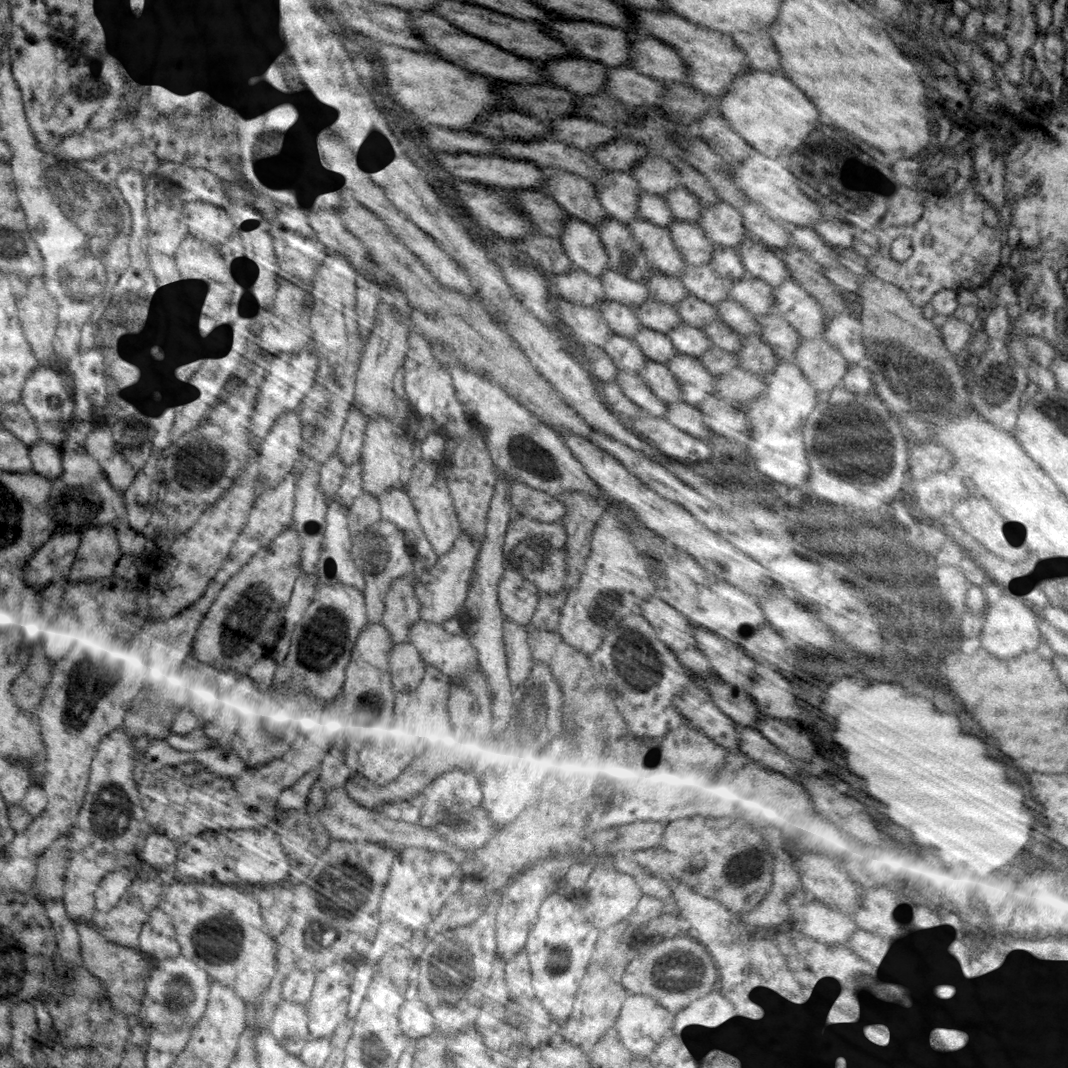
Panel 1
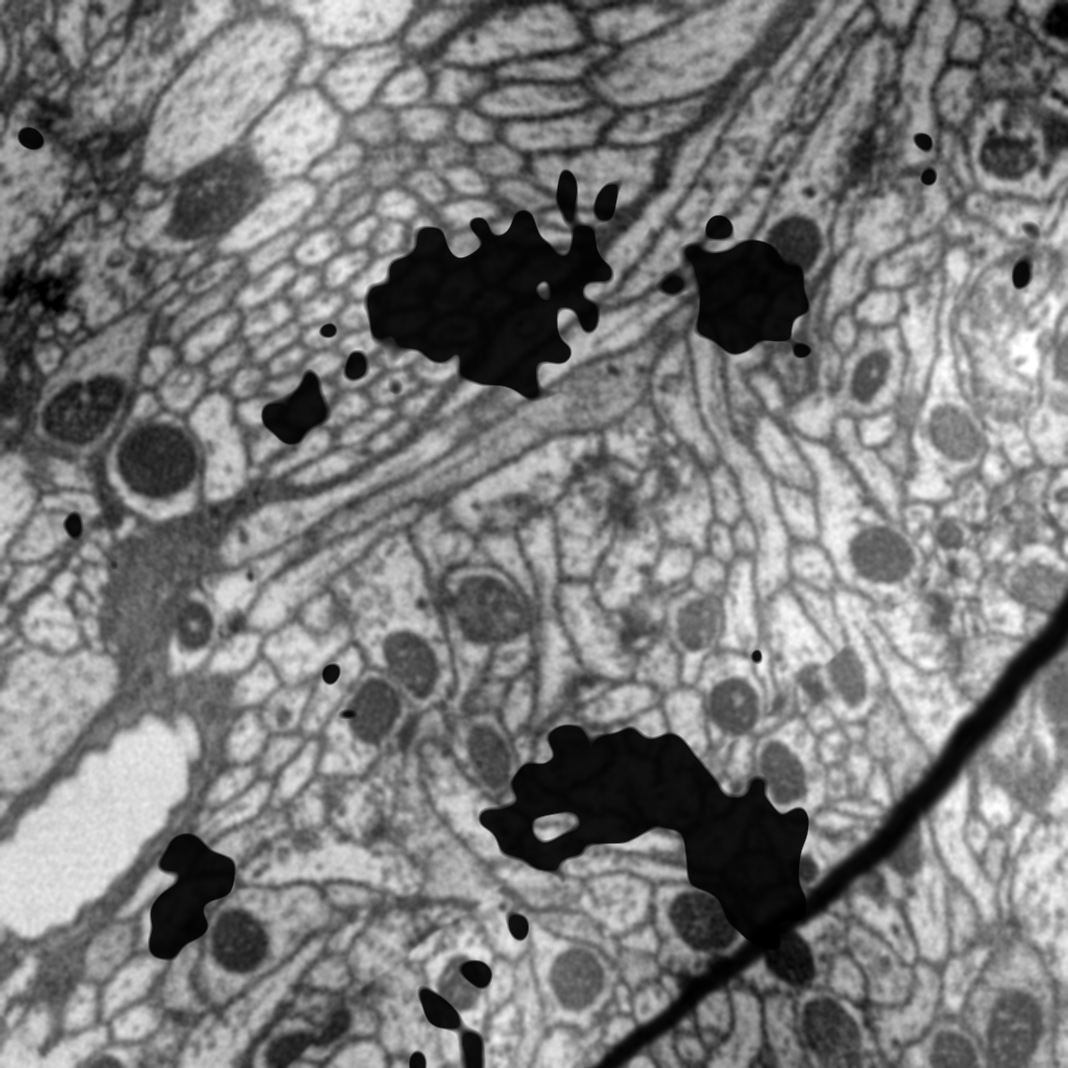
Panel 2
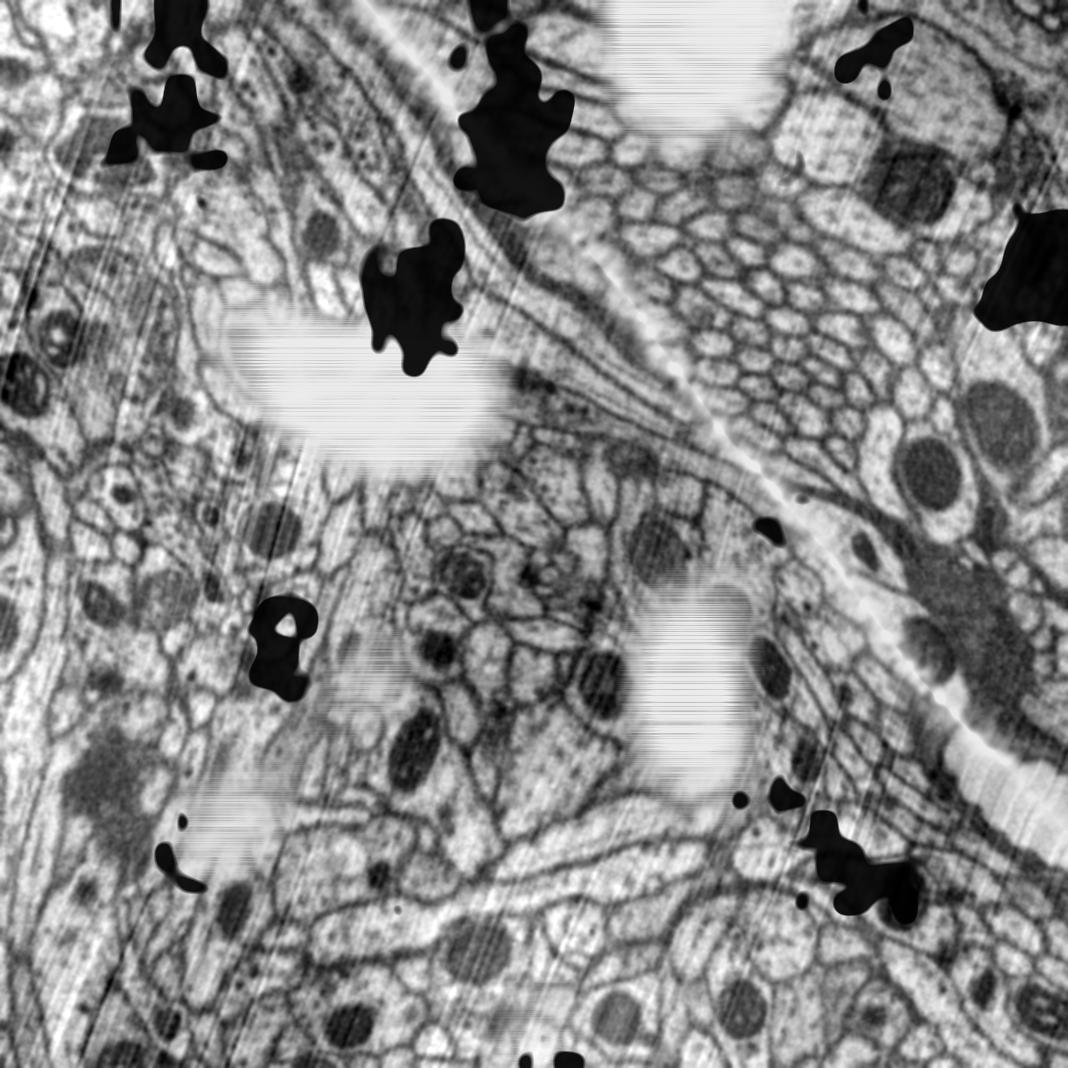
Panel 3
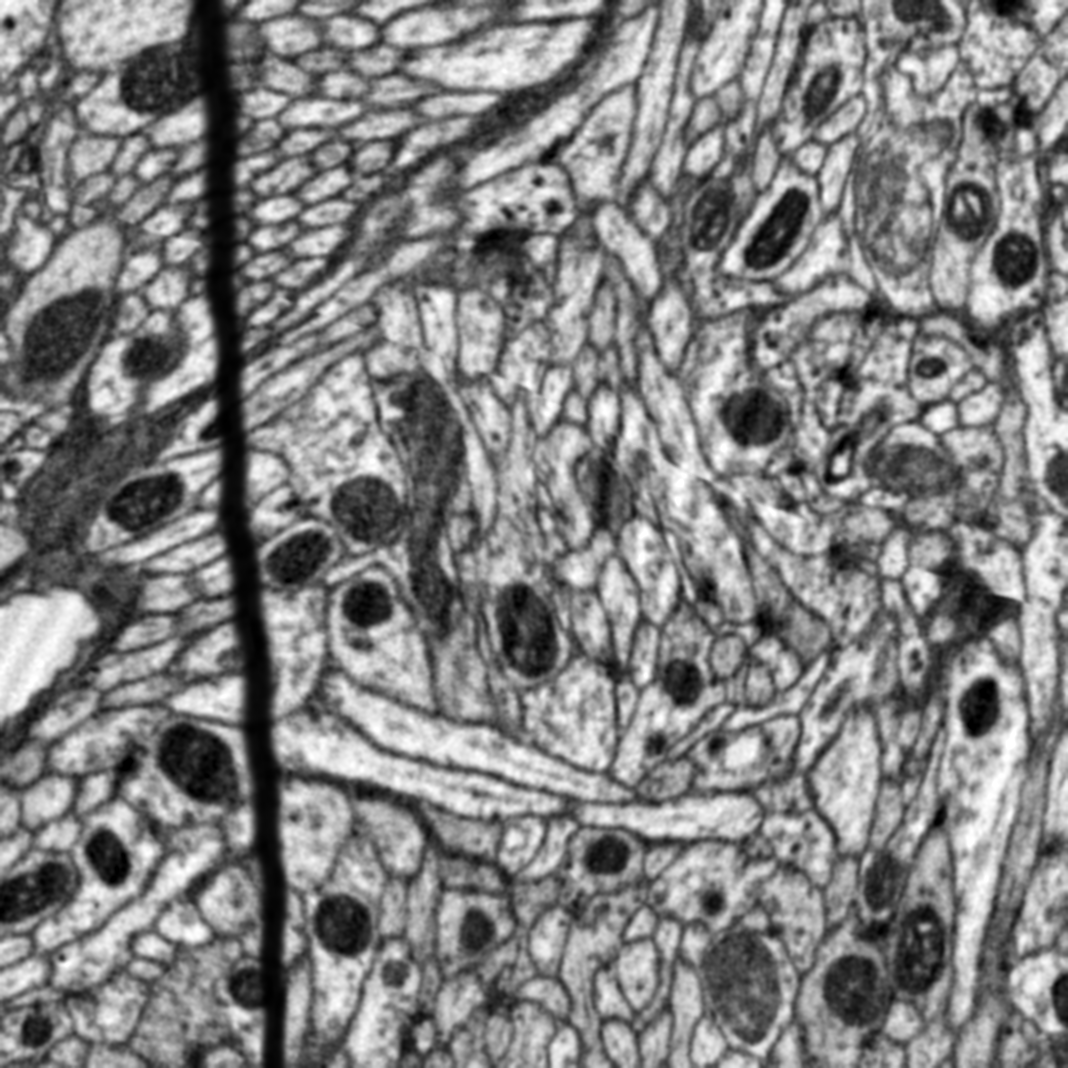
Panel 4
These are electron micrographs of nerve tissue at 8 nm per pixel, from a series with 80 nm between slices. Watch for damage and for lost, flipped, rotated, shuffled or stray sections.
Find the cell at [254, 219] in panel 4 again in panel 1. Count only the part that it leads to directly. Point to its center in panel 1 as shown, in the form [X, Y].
[628, 293]

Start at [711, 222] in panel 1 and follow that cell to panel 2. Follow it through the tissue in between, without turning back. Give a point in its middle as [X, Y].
[316, 249]

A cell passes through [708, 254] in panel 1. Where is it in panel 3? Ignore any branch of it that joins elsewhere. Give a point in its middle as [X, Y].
[763, 284]

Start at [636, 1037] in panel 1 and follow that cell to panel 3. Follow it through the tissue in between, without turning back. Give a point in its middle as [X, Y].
[853, 1051]

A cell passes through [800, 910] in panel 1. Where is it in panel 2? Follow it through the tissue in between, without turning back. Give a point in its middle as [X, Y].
[135, 1024]

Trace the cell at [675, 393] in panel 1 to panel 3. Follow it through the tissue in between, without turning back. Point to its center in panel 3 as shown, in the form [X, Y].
[767, 414]

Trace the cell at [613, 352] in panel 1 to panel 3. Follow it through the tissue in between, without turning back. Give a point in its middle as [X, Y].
[730, 402]

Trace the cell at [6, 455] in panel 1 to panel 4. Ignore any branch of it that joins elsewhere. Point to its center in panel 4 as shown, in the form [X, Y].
[980, 409]

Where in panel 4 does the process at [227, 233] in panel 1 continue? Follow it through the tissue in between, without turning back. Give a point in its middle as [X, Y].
[811, 157]

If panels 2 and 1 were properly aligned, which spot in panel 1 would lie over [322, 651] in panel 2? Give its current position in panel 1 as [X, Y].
[703, 617]

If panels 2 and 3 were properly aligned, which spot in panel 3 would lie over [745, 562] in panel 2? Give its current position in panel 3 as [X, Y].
[402, 530]

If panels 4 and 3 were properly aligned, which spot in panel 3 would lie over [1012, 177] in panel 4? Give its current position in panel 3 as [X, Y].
[15, 306]

